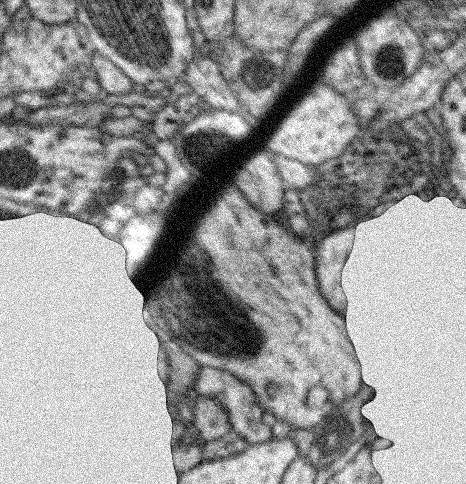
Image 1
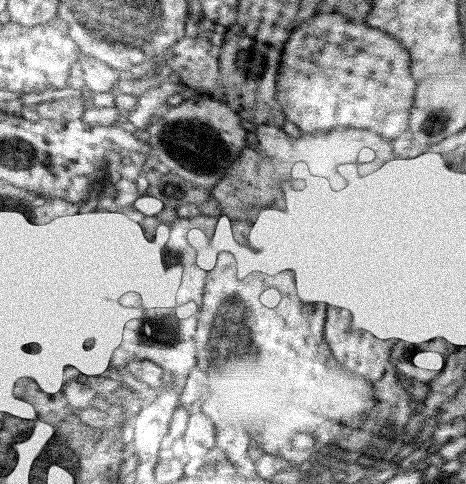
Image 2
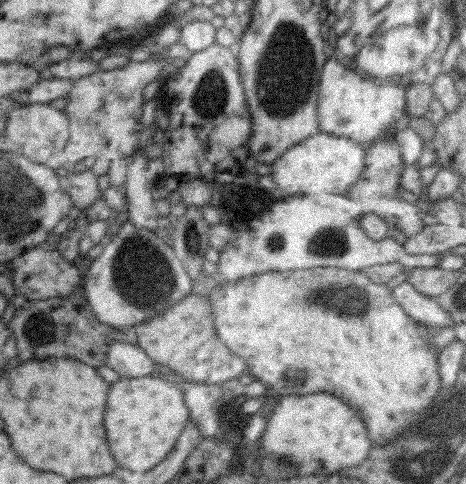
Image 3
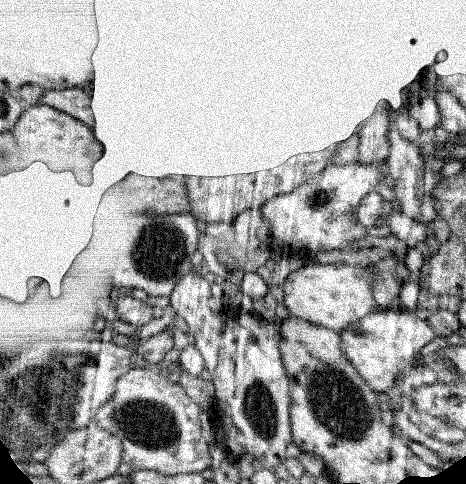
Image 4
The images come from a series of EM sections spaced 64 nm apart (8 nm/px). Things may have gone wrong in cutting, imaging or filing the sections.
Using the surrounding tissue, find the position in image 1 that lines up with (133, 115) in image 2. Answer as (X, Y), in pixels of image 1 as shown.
(155, 128)

